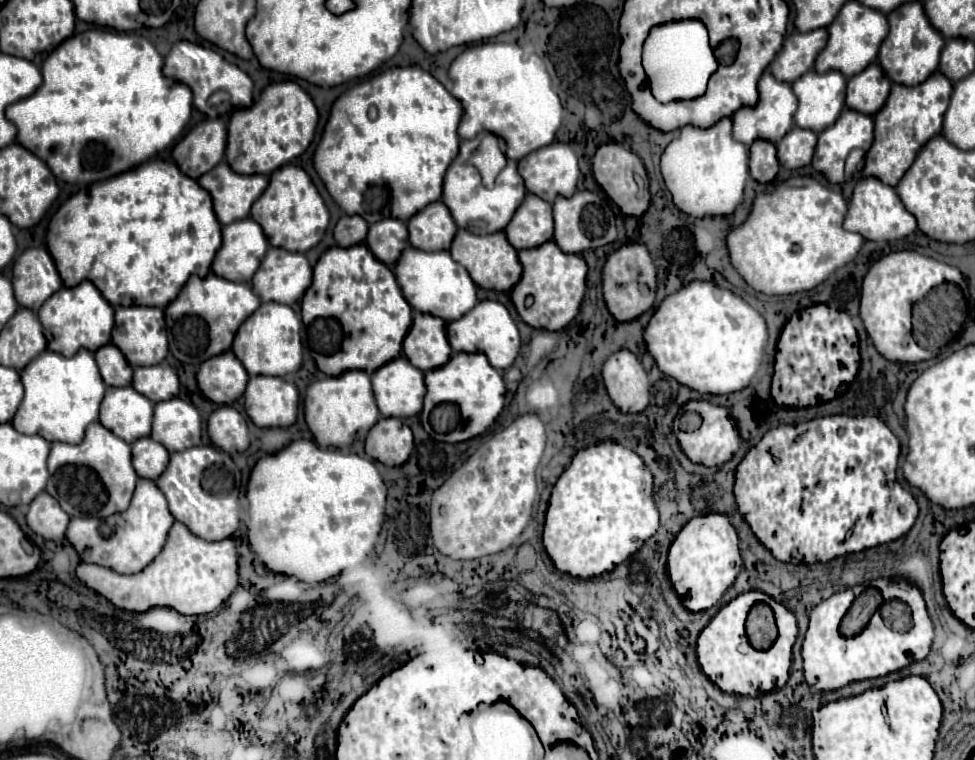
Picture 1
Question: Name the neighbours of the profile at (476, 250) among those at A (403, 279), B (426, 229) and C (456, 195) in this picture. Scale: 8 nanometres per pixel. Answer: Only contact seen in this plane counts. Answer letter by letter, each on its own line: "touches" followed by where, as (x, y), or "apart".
A: touches (463, 267)
B: touches (452, 239)
C: touches (479, 234)

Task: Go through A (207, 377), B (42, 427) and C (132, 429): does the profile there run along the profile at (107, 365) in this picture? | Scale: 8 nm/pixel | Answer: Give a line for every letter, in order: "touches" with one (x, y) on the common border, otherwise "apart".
A: apart
B: touches (99, 370)
C: touches (118, 386)

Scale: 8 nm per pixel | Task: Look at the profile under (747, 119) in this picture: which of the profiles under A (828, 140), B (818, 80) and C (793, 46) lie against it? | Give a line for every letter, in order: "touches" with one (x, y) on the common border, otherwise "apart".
A: apart
B: touches (797, 103)
C: touches (776, 79)

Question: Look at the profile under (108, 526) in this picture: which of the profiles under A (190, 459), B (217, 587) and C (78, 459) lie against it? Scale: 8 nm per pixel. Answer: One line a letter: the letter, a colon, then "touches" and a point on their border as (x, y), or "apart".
A: touches (165, 499)
B: touches (138, 571)
C: touches (114, 513)

